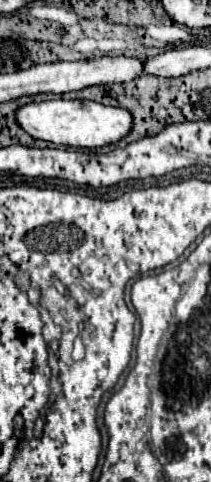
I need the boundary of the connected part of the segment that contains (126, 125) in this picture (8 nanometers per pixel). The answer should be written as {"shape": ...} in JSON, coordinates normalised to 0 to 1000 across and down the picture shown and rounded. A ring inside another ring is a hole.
{"shape":[[[313,205],[133,214],[76,230],[76,247],[104,259],[104,268],[161,288],[408,309],[464,309],[493,301],[559,297],[616,276],[616,255],[635,251],[616,247],[616,230],[578,222],[502,222],[455,210],[313,210]]]}

